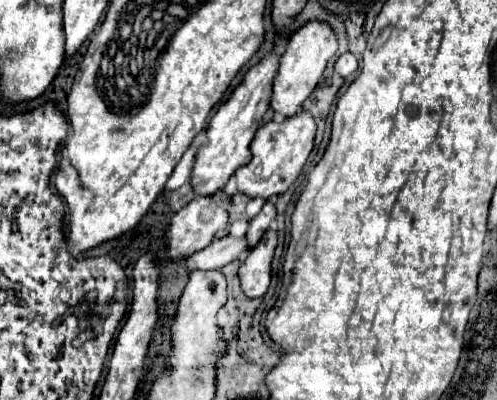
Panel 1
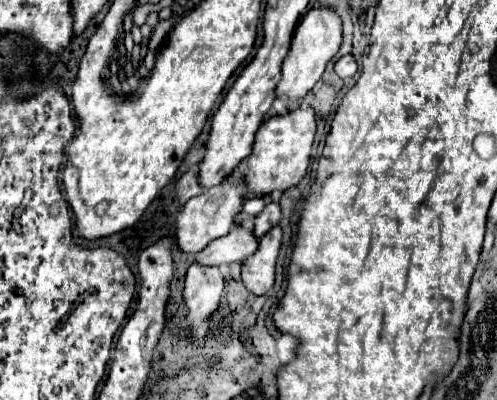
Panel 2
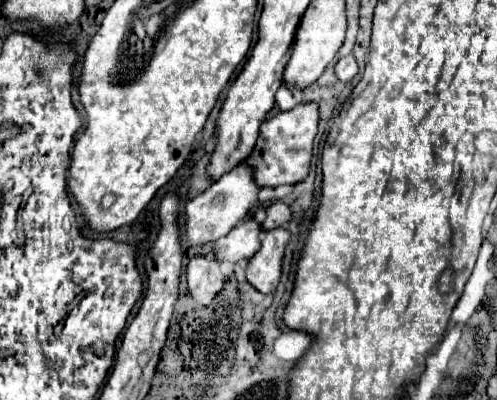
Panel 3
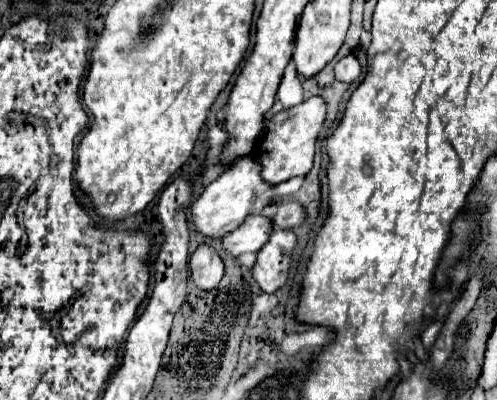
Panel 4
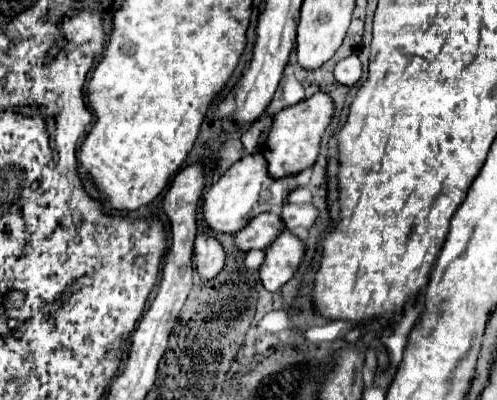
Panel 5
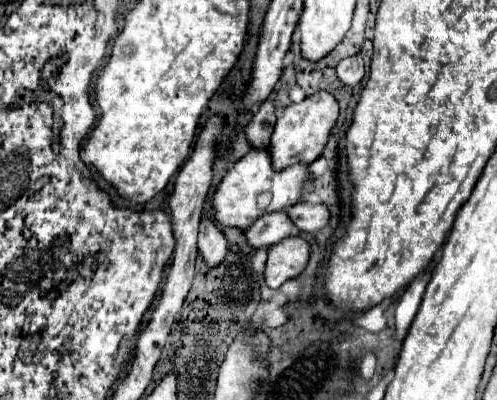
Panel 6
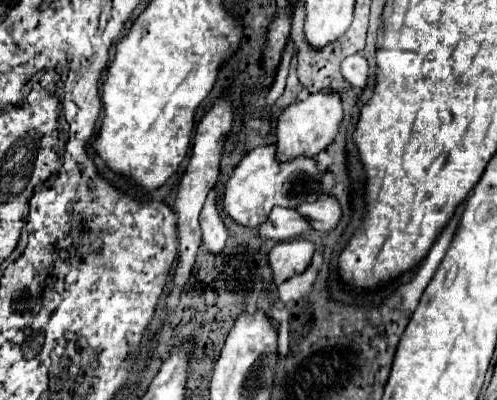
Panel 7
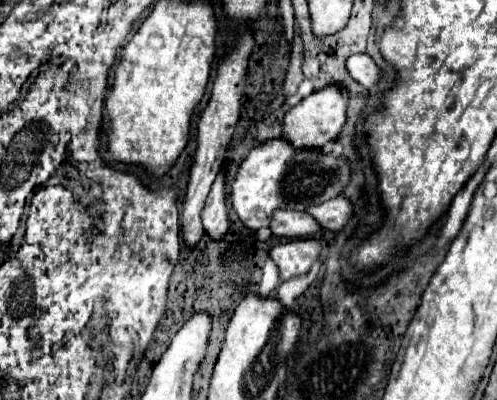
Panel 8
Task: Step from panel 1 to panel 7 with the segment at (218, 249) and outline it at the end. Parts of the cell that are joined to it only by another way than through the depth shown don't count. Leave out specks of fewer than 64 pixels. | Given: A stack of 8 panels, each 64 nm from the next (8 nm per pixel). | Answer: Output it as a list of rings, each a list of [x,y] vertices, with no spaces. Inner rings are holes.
[[[274,208],[268,216],[268,220],[258,228],[258,234],[264,238],[272,238],[276,242],[292,240],[302,236],[304,232],[310,232],[312,226],[304,216],[300,216],[296,210],[290,208]]]

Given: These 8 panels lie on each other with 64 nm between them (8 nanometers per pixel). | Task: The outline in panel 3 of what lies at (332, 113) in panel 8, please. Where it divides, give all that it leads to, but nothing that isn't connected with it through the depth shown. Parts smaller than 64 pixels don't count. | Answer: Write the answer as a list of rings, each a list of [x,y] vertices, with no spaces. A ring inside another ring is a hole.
[[[306,102],[306,104],[298,104],[288,112],[278,112],[276,116],[272,116],[262,124],[258,142],[252,154],[246,158],[246,162],[254,166],[254,178],[258,186],[276,188],[282,184],[298,184],[308,176],[318,122],[320,122],[318,104]]]

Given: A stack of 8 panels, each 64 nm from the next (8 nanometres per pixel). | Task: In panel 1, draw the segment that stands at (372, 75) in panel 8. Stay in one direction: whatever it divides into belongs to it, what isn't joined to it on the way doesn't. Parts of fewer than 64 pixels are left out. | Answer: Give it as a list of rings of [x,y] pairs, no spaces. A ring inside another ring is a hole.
[[[350,52],[342,54],[342,56],[336,60],[336,64],[334,64],[334,70],[336,70],[342,78],[348,78],[350,74],[354,74],[356,68],[358,68],[358,62],[356,62],[356,58],[354,58]]]

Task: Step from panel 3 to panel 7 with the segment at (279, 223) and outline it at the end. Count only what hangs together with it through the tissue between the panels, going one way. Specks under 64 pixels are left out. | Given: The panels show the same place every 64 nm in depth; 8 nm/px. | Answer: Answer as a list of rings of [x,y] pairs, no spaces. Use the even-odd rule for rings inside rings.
[[[328,196],[324,200],[312,202],[312,204],[302,204],[300,208],[296,208],[304,218],[310,220],[314,230],[320,232],[330,232],[338,226],[340,218],[342,218],[342,206],[336,198]]]

